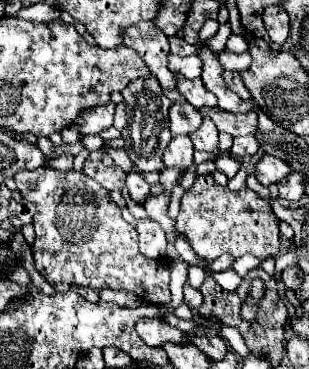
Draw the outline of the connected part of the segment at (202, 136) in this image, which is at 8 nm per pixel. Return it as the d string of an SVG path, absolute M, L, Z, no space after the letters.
M203 117L201 127L195 133L191 133L189 137L193 141L195 151L207 151L211 155L219 153L219 131L209 117Z

